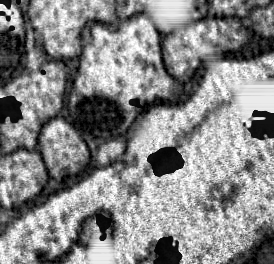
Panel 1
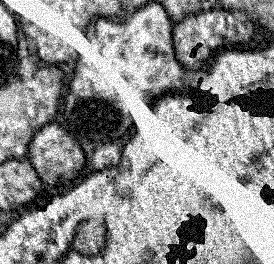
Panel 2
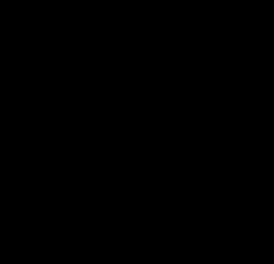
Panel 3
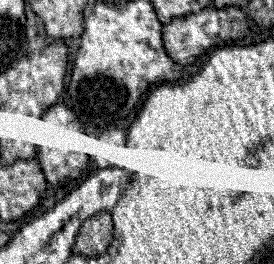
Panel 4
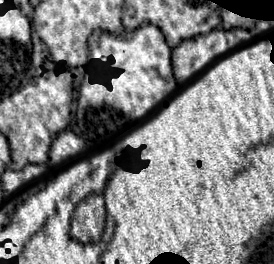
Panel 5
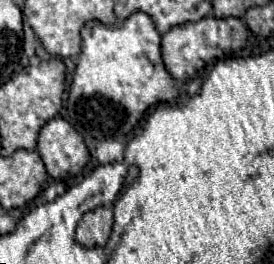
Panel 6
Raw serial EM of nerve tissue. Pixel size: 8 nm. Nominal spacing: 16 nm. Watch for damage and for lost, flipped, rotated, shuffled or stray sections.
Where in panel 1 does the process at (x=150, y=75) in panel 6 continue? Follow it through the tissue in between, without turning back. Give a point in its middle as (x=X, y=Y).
(x=122, y=72)

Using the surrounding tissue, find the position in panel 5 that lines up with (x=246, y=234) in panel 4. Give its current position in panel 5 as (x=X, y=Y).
(x=241, y=218)

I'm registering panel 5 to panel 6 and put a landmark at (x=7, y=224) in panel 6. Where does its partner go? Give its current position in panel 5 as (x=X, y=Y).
(x=2, y=217)

